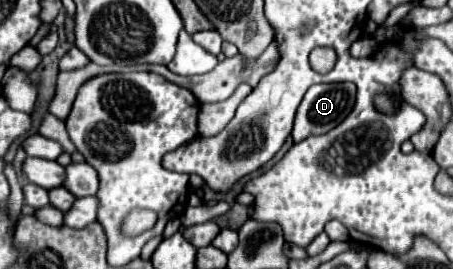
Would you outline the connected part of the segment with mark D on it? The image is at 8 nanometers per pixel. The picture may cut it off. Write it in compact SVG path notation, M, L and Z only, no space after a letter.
M349 82L315 84L303 96L295 124L293 140L299 142L311 134L325 134L347 118L355 104L355 88Z

